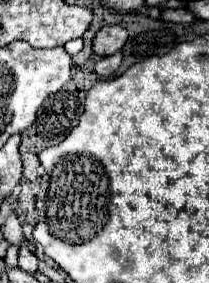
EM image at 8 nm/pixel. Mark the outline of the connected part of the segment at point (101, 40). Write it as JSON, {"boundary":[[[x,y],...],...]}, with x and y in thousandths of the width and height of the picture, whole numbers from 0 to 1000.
{"boundary":[[[569,88],[493,95],[445,145],[445,187],[474,194],[474,201],[541,194],[541,187],[579,180],[598,145],[608,145],[608,102],[569,95]]]}

